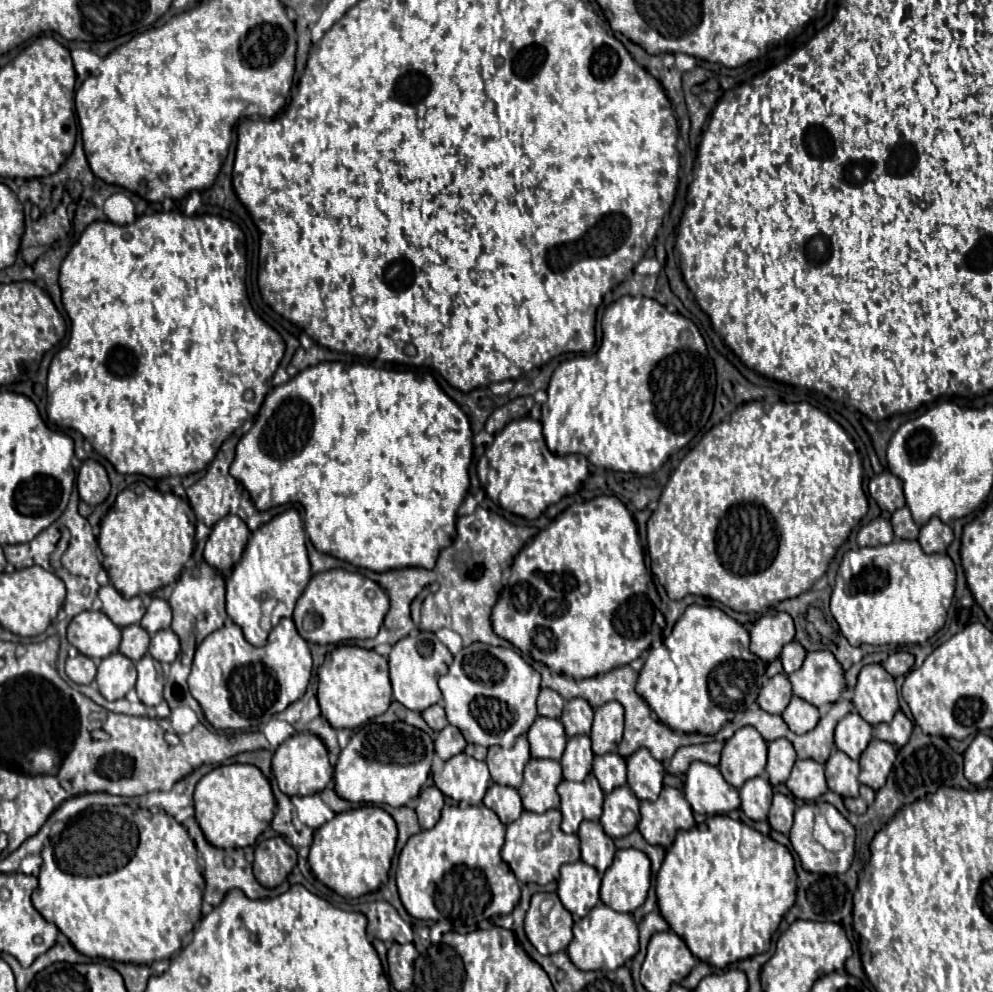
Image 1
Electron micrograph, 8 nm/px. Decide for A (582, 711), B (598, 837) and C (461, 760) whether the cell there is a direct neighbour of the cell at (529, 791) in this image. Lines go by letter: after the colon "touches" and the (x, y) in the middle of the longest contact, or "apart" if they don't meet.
A: apart
B: apart
C: apart

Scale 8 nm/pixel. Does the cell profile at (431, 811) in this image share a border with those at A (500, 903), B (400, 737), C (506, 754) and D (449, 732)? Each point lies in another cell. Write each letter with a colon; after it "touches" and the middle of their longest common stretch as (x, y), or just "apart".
A: touches (436, 822)
B: touches (419, 793)
C: apart
D: apart

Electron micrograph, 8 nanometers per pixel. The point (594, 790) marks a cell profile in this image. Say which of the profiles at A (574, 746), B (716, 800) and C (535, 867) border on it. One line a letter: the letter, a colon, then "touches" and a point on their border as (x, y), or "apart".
A: touches (577, 781)
B: apart
C: touches (560, 824)

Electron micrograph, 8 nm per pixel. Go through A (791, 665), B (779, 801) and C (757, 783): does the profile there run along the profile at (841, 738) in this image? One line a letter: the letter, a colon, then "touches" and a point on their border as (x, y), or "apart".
A: apart
B: apart
C: apart

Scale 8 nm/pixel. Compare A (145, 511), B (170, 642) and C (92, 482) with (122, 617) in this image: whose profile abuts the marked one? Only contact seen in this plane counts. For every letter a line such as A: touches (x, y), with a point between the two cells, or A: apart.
A: touches (121, 593)
B: apart
C: apart

